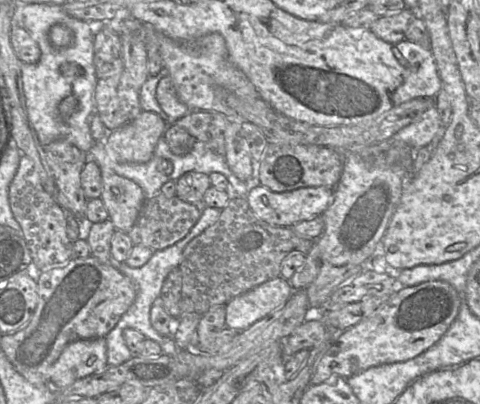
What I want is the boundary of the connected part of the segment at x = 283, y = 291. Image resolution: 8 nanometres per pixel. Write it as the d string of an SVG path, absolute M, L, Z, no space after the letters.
M282 276L270 279L225 304L225 325L240 332L282 307L293 293Z

